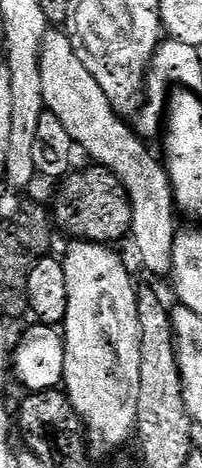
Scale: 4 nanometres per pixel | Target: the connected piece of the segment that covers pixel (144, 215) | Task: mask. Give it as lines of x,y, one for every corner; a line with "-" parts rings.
46,33
41,48
41,78
46,110
53,113
59,123
63,123
67,135
71,135
74,146
80,152
82,149
89,159
104,169
110,169
129,192
129,202
133,208
131,242
137,248
142,263
153,273
172,274
173,244
179,224
168,168
153,158
152,151
145,146
148,144
130,126
129,130
125,126
128,124
114,112
107,95
103,95
103,87
95,83
91,71
87,71
79,55
75,55
75,47
71,47
68,33

